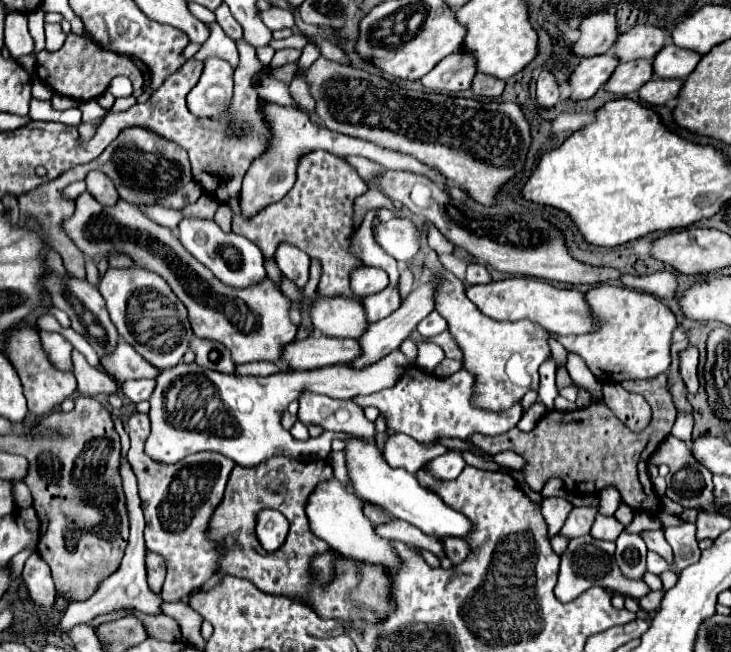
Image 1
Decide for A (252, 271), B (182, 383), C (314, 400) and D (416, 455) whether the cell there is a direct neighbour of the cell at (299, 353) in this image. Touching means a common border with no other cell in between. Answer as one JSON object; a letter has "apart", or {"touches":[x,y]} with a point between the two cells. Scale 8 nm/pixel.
{"A":"apart","B":{"touches":[315,368]},"C":"apart","D":"apart"}

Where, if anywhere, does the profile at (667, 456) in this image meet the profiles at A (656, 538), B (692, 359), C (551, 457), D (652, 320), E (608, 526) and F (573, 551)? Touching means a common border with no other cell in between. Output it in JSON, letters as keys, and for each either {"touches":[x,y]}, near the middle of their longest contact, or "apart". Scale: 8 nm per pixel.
{"A":"apart","B":"apart","C":{"touches":[658,444]},"D":"apart","E":"apart","F":"apart"}

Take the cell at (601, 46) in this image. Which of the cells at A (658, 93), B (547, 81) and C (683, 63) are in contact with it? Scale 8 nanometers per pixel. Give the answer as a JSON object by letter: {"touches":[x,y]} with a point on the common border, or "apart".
{"A":"apart","B":"apart","C":"apart"}

